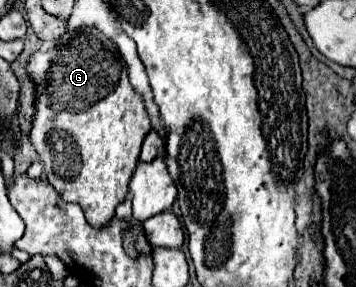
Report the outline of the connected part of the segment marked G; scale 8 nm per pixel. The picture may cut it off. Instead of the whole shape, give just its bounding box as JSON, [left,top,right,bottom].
[25,32,151,226]

